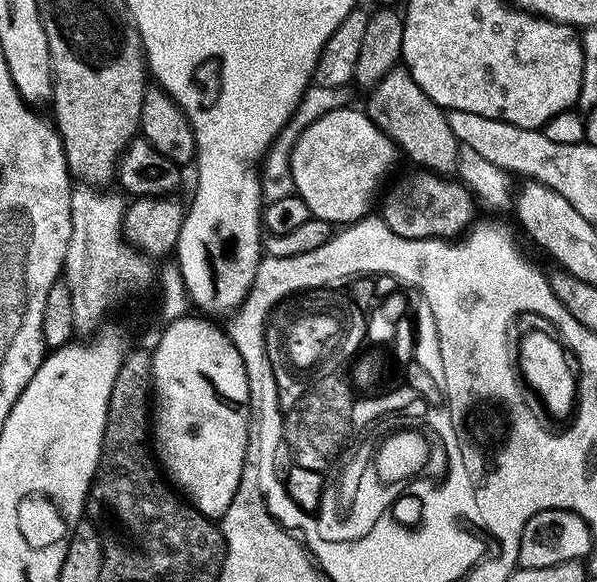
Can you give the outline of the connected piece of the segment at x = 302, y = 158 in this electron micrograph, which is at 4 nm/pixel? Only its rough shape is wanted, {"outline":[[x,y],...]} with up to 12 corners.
{"outline":[[362,109],[330,110],[290,147],[313,218],[372,213],[397,155]]}

